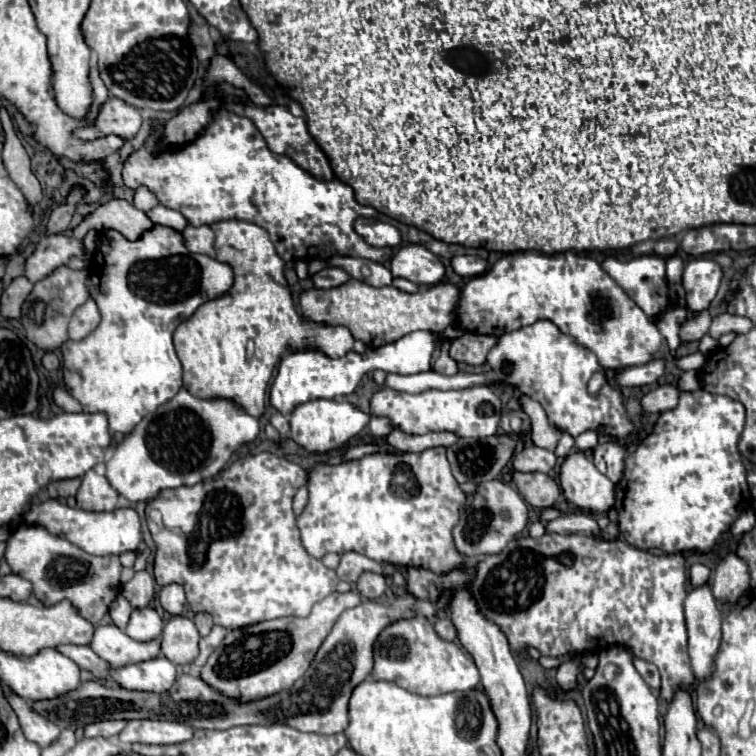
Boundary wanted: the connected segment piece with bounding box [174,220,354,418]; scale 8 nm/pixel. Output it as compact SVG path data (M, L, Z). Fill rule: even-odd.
M226 220L216 222L208 226L186 226L182 232L186 246L190 252L202 252L208 256L214 256L216 260L228 262L234 268L236 280L230 292L218 300L210 300L194 312L188 320L184 320L176 332L174 332L174 346L176 354L184 368L184 388L198 398L228 398L234 400L238 406L246 408L250 416L262 416L264 412L264 400L266 400L266 386L272 378L272 370L276 362L282 356L282 350L294 350L294 348L306 348L306 340L310 344L318 344L326 356L344 356L352 350L354 338L346 326L324 326L302 320L302 316L292 308L292 296L290 288L284 278L284 260L276 254L274 244L268 238L268 232L256 224L240 222L240 220Z

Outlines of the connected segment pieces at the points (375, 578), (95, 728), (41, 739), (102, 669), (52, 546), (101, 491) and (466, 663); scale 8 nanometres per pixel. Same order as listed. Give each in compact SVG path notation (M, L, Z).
M372 572L362 574L360 580L356 582L356 586L358 586L358 592L368 600L378 600L388 588L386 586L386 578L378 576L378 574L372 574Z
M100 720L100 722L88 724L84 728L84 736L86 738L92 738L92 736L104 736L104 738L118 736L124 730L126 724L128 724L126 720Z
M12 696L10 706L14 708L20 728L30 742L38 744L40 748L46 748L56 742L56 738L60 736L60 728L56 724L50 724L50 720L42 720L42 716L38 716L36 712L30 712L28 700L20 696Z
M62 644L62 646L56 646L56 650L64 656L68 656L70 660L74 660L80 668L86 668L90 670L92 674L96 676L108 676L108 668L106 668L106 662L100 660L100 656L96 656L88 646L76 646L76 644Z
M20 524L10 538L6 540L4 558L12 568L12 574L18 574L32 582L34 596L44 606L54 606L62 600L70 600L82 618L92 624L98 624L108 612L110 602L120 592L120 562L118 556L92 556L72 542L50 534L44 526Z
M90 470L82 478L82 486L78 488L76 502L78 502L78 508L82 510L108 512L116 508L118 492L110 486L106 476L100 476L94 470Z
M424 616L414 620L398 620L390 624L374 644L374 680L388 680L422 696L444 692L466 692L480 684L480 676L472 656L456 642L446 642L434 634L432 624Z

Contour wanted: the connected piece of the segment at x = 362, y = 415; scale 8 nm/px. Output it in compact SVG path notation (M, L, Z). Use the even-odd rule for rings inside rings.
M310 400L306 404L300 404L292 414L290 414L290 434L296 444L306 448L308 452L330 452L336 448L342 448L352 440L356 434L364 430L364 426L370 422L370 414L358 410L346 400Z

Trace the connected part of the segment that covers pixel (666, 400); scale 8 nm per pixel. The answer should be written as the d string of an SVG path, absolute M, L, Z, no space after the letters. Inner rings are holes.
M672 384L658 386L642 398L642 408L646 412L666 412L678 404L678 396L680 396L680 390L676 386Z

